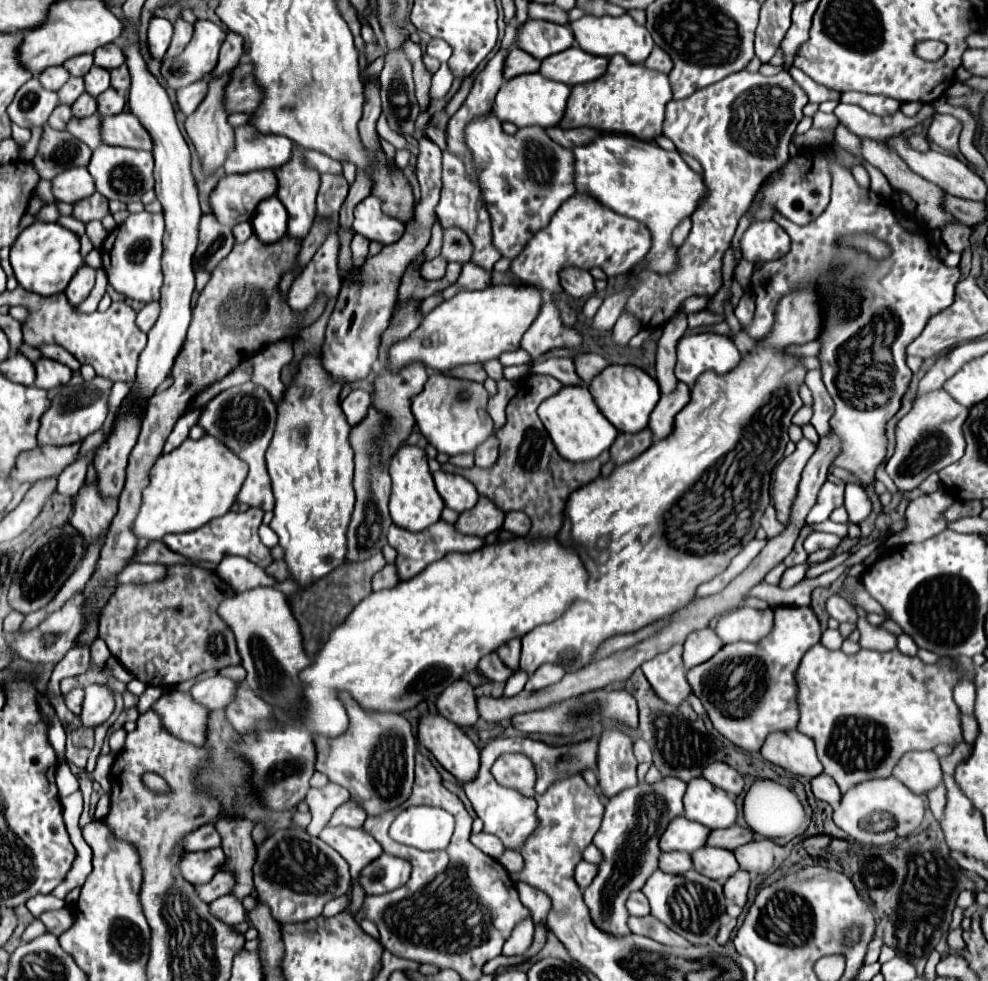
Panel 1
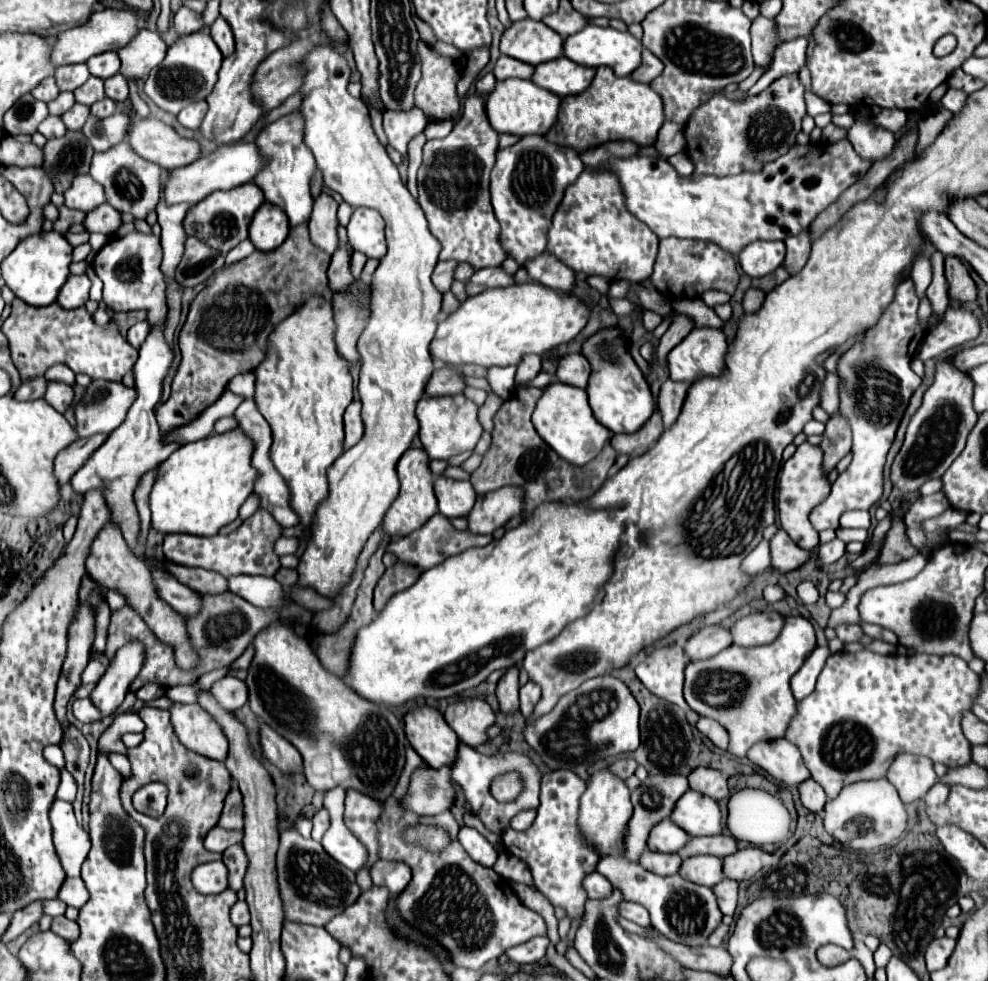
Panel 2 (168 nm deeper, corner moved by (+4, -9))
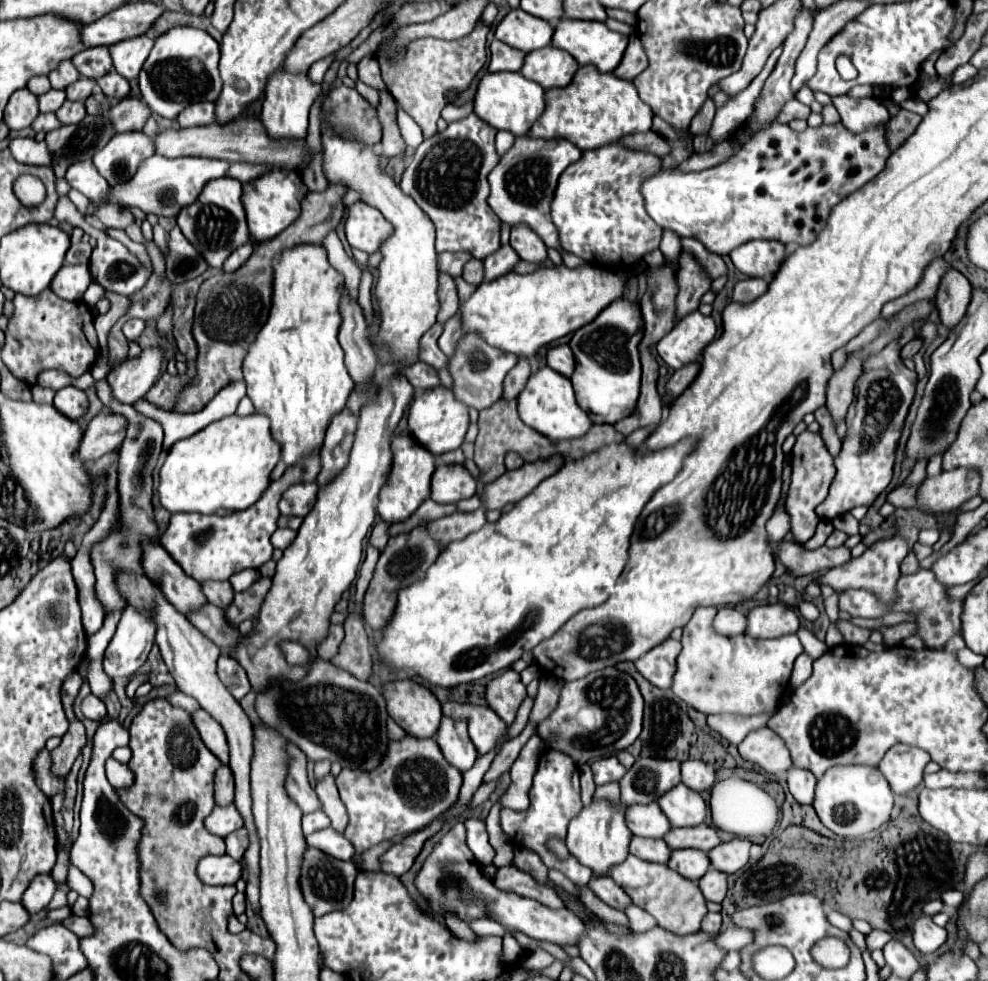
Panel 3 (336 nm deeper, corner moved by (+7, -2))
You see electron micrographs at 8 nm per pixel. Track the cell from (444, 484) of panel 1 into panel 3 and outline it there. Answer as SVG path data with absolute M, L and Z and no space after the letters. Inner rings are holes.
M441 465L433 473L431 499L437 503L457 503L477 493L477 481L463 465Z

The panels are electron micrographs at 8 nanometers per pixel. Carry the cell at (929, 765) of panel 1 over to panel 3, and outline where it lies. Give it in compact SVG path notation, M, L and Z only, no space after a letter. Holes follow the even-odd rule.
M893 745L877 769L889 781L893 793L907 793L921 785L923 769L931 761L929 753L913 745Z

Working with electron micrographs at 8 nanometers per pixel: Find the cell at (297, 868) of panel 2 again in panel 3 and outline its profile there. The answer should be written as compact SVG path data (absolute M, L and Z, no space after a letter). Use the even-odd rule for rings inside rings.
M307 849L301 867L301 891L313 915L321 917L335 909L343 909L353 899L355 875L357 875L357 867L351 861L339 861L327 857L325 853L319 853L319 849Z

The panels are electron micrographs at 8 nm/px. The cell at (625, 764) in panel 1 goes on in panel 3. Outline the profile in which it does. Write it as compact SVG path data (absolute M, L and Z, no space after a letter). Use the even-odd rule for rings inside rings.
M591 801L591 805L585 807L579 813L579 817L575 817L575 821L571 821L567 831L567 849L581 865L593 871L593 877L601 877L601 875L609 875L611 867L627 859L629 839L631 839L631 831L625 825L623 807L611 805L607 801Z

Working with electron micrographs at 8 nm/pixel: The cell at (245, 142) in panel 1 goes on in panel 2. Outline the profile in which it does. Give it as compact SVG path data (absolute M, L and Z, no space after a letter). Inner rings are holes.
M236 142L236 144L220 146L210 156L198 158L196 162L192 162L188 166L182 166L182 168L176 168L174 172L170 172L172 180L166 184L166 202L168 204L180 204L180 202L198 204L210 192L230 190L230 188L236 188L240 184L252 182L256 178L256 174L268 162L270 160L260 152L260 148L254 142Z

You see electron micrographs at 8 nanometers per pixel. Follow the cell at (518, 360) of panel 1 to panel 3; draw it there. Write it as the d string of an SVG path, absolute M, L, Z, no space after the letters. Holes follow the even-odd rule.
M467 333L467 337L461 337L457 341L455 353L449 357L449 363L447 363L447 369L453 377L451 391L459 401L463 401L469 407L475 407L477 411L489 409L495 401L501 399L503 379L517 365L517 361L519 361L517 355L511 355L511 353L491 347L477 333Z

